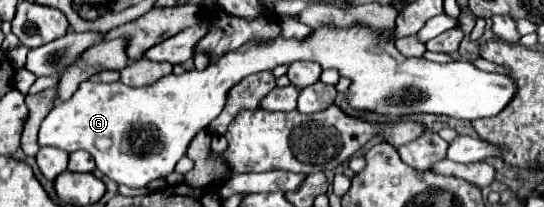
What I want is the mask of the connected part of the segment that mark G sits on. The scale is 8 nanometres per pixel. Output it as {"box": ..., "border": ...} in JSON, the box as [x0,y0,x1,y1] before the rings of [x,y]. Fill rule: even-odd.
{"box":[38,25,516,187],"border":[[[322,25],[322,27],[314,29],[314,33],[310,33],[308,39],[304,37],[304,41],[284,39],[284,37],[274,37],[274,39],[260,41],[260,43],[248,41],[242,47],[224,53],[224,57],[208,63],[208,67],[202,71],[190,69],[190,71],[184,71],[182,75],[170,73],[168,77],[164,77],[160,81],[146,85],[146,87],[138,87],[138,89],[126,87],[120,81],[110,83],[110,85],[84,81],[68,101],[58,103],[46,115],[46,119],[42,121],[40,131],[38,131],[38,145],[40,147],[58,147],[68,153],[84,149],[94,157],[96,167],[106,177],[114,179],[120,185],[146,187],[150,181],[162,179],[174,171],[174,165],[178,163],[178,159],[186,155],[186,147],[190,145],[192,137],[198,131],[206,129],[206,125],[222,113],[228,91],[234,85],[238,85],[244,77],[248,77],[252,73],[272,71],[278,65],[292,65],[294,61],[316,61],[318,65],[322,65],[322,69],[336,69],[340,73],[340,77],[348,77],[352,81],[350,89],[346,93],[346,101],[352,109],[372,111],[372,113],[388,115],[388,117],[404,117],[404,115],[412,115],[412,113],[434,113],[434,115],[446,115],[446,117],[454,117],[454,119],[474,121],[480,117],[498,115],[516,93],[514,81],[502,73],[484,73],[484,71],[476,69],[470,61],[454,61],[454,63],[440,65],[440,63],[430,63],[424,57],[422,59],[404,57],[396,49],[394,41],[396,41],[394,29],[372,31],[366,25],[352,25],[348,29]],[[140,127],[156,129],[156,135],[154,135],[156,143],[154,143],[154,149],[148,153],[134,153],[132,145],[130,145],[130,133]]]}

